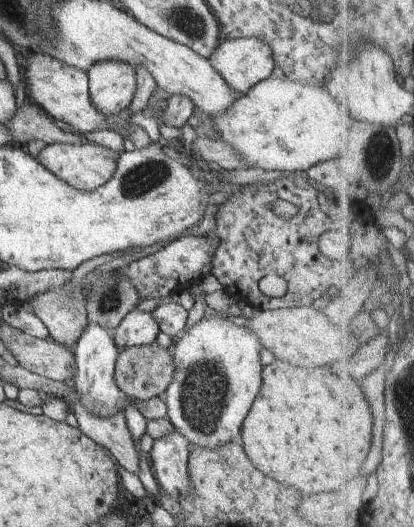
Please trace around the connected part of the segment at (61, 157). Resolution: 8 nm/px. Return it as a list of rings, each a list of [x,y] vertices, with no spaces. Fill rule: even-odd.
[[[94,142],[82,144],[50,144],[45,147],[37,158],[48,171],[77,190],[93,192],[101,185],[109,182],[117,170],[118,161],[112,156],[112,150]]]

